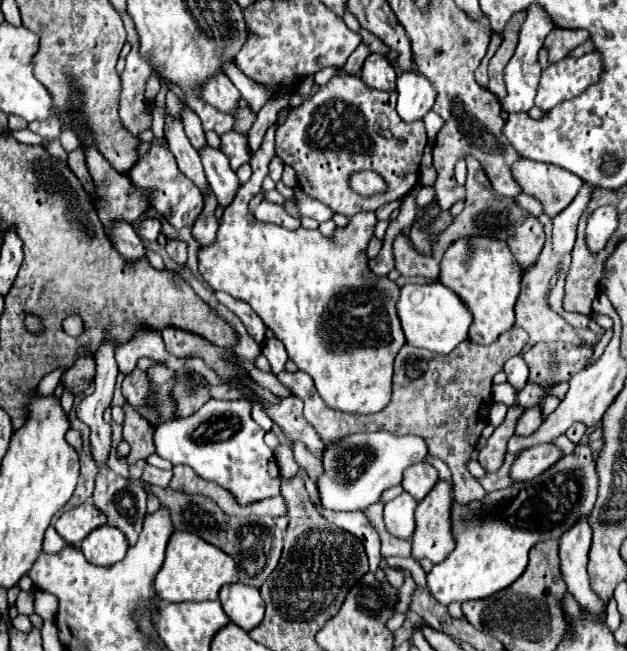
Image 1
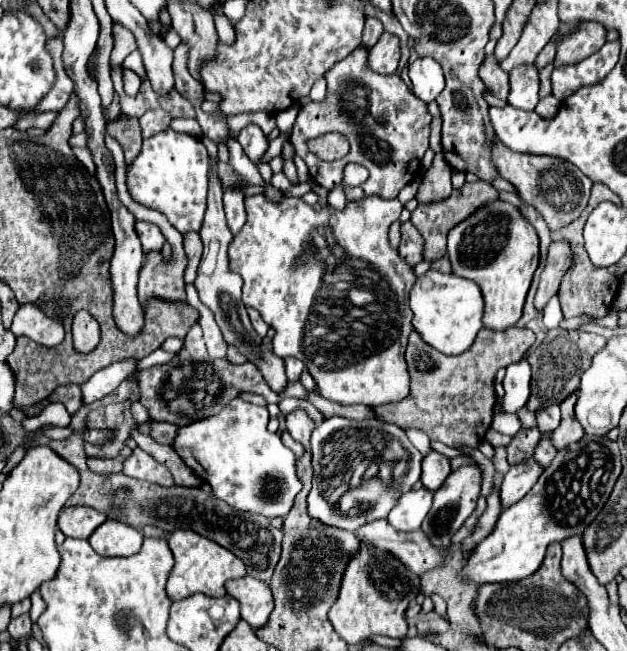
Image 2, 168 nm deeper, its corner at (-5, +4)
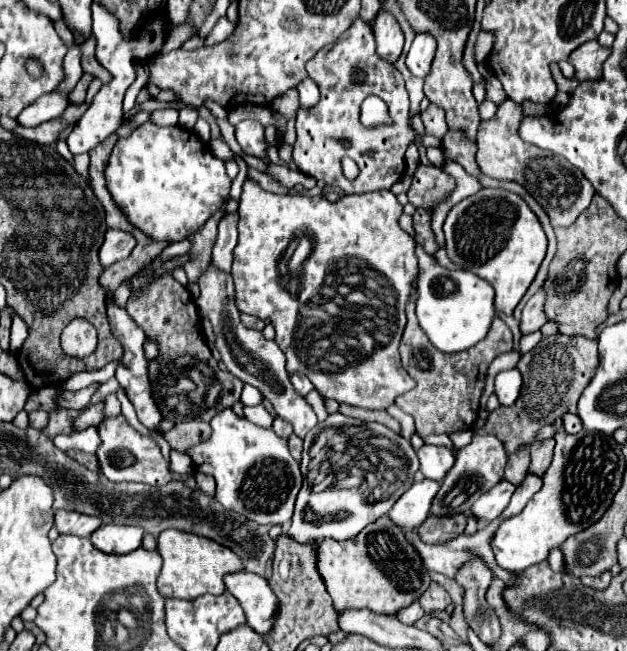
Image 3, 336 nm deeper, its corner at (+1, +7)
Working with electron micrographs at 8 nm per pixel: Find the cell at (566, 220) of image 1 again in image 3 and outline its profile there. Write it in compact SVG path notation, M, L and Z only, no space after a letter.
M543 287L527 301L525 309L523 309L523 315L521 315L521 333L527 335L527 333L533 333L537 331L543 323L547 323L547 317L543 313L543 303L545 303L545 297L547 293L543 293Z

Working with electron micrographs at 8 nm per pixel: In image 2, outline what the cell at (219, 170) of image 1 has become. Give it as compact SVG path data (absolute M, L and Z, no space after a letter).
M243 190L225 192L223 204L225 204L227 226L233 234L237 234L243 228L243 224L247 222L247 214L245 214L245 206L243 206Z

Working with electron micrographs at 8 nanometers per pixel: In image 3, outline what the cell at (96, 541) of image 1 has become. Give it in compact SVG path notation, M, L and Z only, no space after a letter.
M101 525L89 539L103 553L131 553L141 547L143 533L143 529L133 525Z

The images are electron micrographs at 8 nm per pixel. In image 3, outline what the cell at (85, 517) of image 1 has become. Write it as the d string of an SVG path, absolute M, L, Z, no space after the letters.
M65 509L55 511L55 527L59 529L59 533L89 537L99 525L101 525L99 517L91 517L91 515L83 515L83 513L75 513L75 511L65 511Z

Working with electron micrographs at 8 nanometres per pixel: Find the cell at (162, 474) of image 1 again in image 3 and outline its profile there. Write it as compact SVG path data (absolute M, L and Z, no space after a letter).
M113 417L107 419L99 425L99 435L101 435L101 447L97 451L97 459L101 465L103 475L109 481L137 481L137 483L147 483L147 485L165 485L171 481L171 475L167 471L167 463L157 447L157 443L151 437L139 435L127 421L125 417Z

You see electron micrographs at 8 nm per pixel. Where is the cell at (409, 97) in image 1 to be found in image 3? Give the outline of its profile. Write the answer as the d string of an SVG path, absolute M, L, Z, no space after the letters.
M419 33L405 57L405 65L411 71L411 75L425 79L433 57L435 57L435 39L431 35Z

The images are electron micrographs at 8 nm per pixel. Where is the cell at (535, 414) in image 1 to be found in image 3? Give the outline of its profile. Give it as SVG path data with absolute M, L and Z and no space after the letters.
M523 445L523 449L519 449L519 453L511 453L507 457L507 469L505 469L505 479L511 481L513 485L519 485L529 469L529 447Z

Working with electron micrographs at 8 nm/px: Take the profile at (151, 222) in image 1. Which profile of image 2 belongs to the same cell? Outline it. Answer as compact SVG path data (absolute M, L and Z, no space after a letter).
M137 222L135 224L135 232L141 240L143 246L143 254L153 252L153 250L161 250L161 246L165 244L165 238L161 234L161 230L155 224L147 224L147 222Z

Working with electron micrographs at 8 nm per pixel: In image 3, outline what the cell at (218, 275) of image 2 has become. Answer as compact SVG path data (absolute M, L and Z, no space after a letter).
M209 263L207 271L199 277L199 289L201 295L195 301L199 315L209 319L215 333L215 347L221 353L221 361L225 367L243 383L249 383L257 387L265 399L269 399L275 407L275 413L293 427L293 433L297 437L305 437L307 431L311 431L317 425L317 417L313 409L305 403L305 399L293 389L289 381L289 373L285 369L285 355L275 345L263 345L263 335L257 329L247 329L241 325L239 309L235 305L235 285L231 273L223 273L221 269L215 269L215 265Z

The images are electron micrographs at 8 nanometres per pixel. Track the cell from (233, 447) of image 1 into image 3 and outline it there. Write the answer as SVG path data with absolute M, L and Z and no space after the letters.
M223 409L221 413L217 413L211 419L211 429L213 429L211 437L207 441L187 449L187 455L191 457L195 471L211 475L215 479L215 483L217 483L215 499L227 511L235 511L239 515L245 515L247 519L261 523L261 525L289 523L291 515L293 515L295 497L301 489L301 471L299 471L299 463L291 457L291 453L287 449L287 441L277 437L273 433L273 429L259 427L259 425L251 423L247 417L239 417L233 409Z

